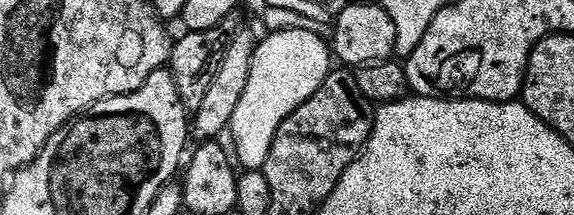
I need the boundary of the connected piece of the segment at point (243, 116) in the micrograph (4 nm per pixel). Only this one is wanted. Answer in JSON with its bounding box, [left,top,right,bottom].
[229,26,332,170]

